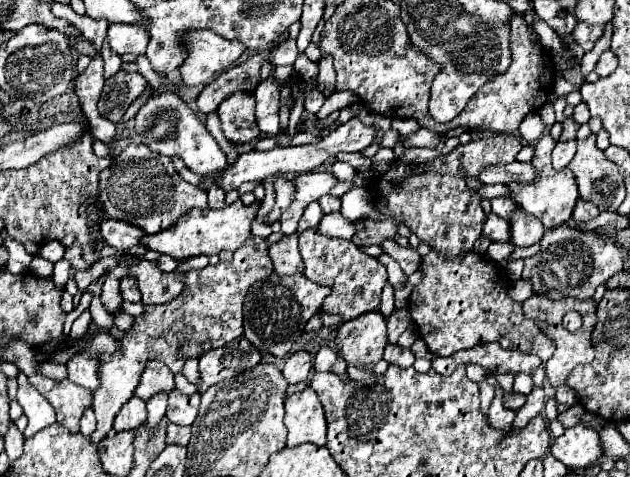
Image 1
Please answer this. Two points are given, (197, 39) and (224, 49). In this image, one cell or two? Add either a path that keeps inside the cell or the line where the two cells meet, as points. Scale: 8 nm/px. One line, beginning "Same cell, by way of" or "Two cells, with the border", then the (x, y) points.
Same cell, by way of (219, 55)

